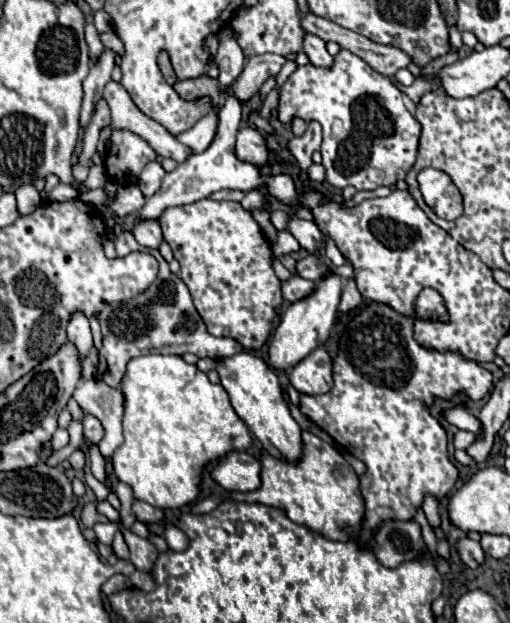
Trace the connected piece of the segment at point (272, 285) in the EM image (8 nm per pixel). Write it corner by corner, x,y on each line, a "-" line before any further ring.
202,199
190,205
168,207
168,211
160,215
158,223
162,227
164,239
170,243
174,257
180,263
180,277
190,289
194,307
208,327
208,333
216,337
236,339
244,351
260,349
272,331
272,319
276,315
276,309
282,305
282,295
280,281
270,267
272,247
262,235
250,211
244,211
240,203

